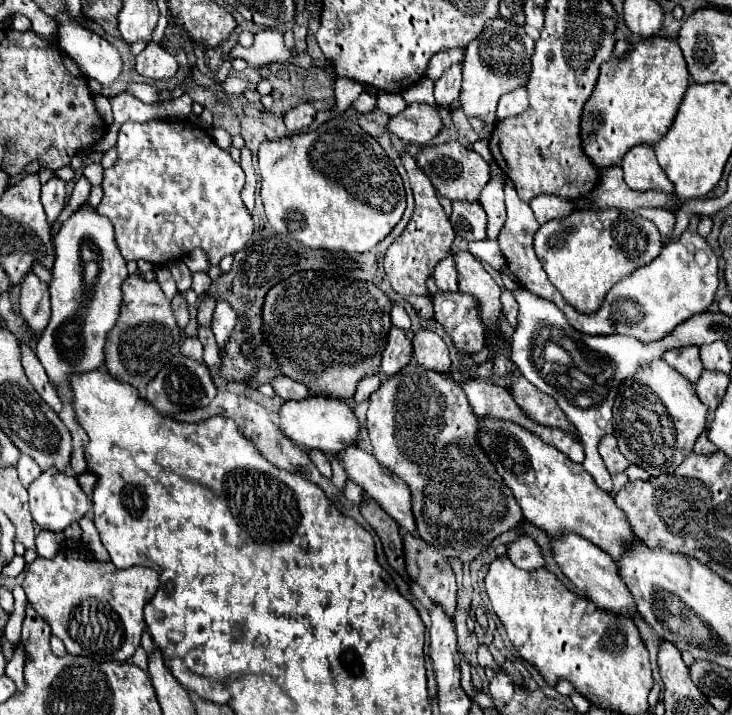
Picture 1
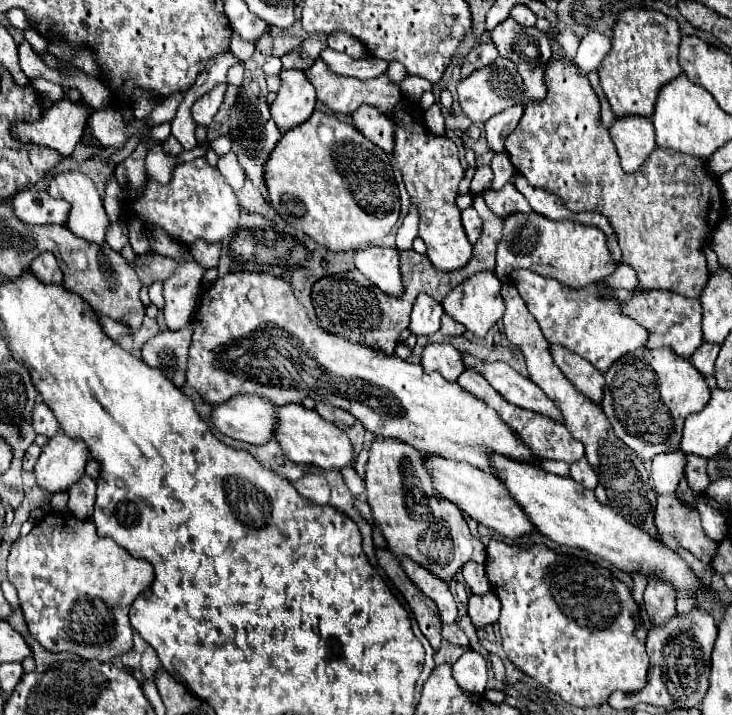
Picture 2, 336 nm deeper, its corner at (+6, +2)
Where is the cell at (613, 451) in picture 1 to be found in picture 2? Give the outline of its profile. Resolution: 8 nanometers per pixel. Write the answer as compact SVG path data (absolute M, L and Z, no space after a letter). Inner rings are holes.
M581 458L579 462L571 464L571 478L575 482L579 482L581 486L585 486L587 490L595 490L597 486L597 474L593 470L593 466L587 462L587 458Z

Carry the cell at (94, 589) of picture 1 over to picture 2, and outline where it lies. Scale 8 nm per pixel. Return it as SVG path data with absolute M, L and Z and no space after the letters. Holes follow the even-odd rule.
M71 512L43 516L25 538L13 542L7 572L17 588L27 628L45 650L69 650L105 662L133 648L129 606L153 582L153 566L133 558L113 540L99 538L93 520L77 520Z

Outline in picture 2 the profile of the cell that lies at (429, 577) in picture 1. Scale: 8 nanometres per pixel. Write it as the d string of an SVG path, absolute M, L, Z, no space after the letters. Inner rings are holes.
M401 558L401 566L403 566L405 574L413 580L413 584L425 596L429 596L437 604L439 614L441 614L441 620L447 622L447 624L455 622L455 618L457 618L457 606L455 606L455 600L453 600L453 594L451 594L447 582L443 582L435 574L427 572L417 562L411 562L411 558Z

